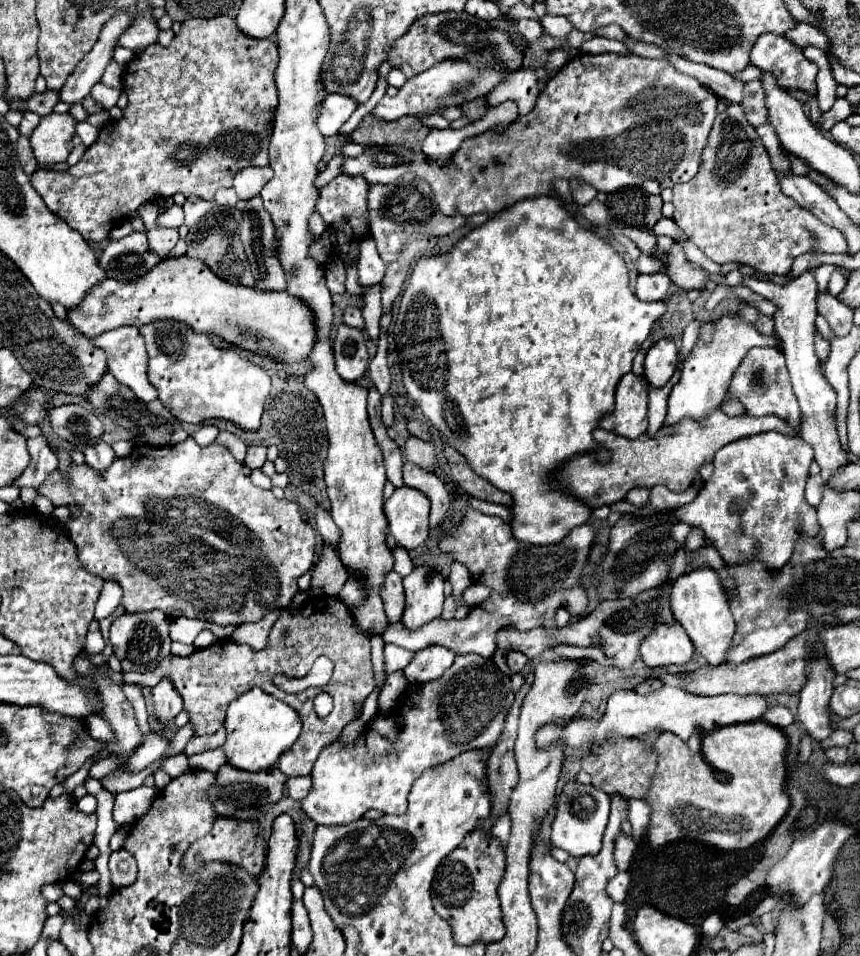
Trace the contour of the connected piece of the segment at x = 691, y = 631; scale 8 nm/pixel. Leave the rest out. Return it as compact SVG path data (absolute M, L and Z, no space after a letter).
M694 527L690 531L686 543L684 543L690 567L688 567L686 573L682 573L674 581L674 585L670 589L670 609L674 613L674 619L686 629L686 633L692 639L698 653L704 655L710 665L720 665L724 661L724 653L726 653L726 649L728 649L728 645L734 637L736 623L734 623L730 607L728 607L726 593L724 593L724 587L722 587L722 581L720 581L718 573L708 565L698 565L698 567L692 565L696 553L704 547L706 547L704 531L700 527Z

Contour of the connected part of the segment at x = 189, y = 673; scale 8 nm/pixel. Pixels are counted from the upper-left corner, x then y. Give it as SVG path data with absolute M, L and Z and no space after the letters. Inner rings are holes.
M310 597L302 603L300 609L290 611L288 607L280 611L274 629L270 631L268 643L262 651L252 649L250 645L238 645L230 639L216 641L206 649L196 649L188 657L168 655L162 665L150 673L134 673L134 683L140 687L152 689L162 677L168 677L174 689L184 699L186 711L190 715L190 725L194 727L194 735L212 735L224 725L224 713L232 699L240 697L252 687L260 687L272 697L288 703L292 709L300 713L302 733L298 741L286 749L278 759L278 769L288 777L310 775L320 751L334 743L340 731L360 715L360 709L366 697L374 691L374 673L370 663L370 639L352 623L348 615L348 607L338 597L324 599ZM320 655L328 655L334 661L334 673L328 685L324 687L308 687L302 693L284 693L272 683L274 675L286 677L304 677L314 661ZM318 693L330 693L334 699L334 709L328 717L318 717L314 711L314 699Z

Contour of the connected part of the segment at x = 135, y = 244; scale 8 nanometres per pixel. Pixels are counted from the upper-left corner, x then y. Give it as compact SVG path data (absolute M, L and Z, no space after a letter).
M138 231L118 241L110 239L108 247L98 259L106 275L118 281L132 281L134 277L142 277L142 273L148 273L154 265L158 265L158 261L160 257L150 251L146 235Z

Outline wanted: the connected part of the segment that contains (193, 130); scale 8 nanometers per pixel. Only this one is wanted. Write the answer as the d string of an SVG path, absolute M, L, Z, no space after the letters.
M220 15L212 19L188 19L182 23L180 33L174 37L174 41L168 47L162 47L158 43L146 47L140 51L124 69L124 93L128 95L128 105L124 107L124 117L116 123L108 123L108 129L100 131L98 141L92 145L92 159L80 159L74 167L68 167L68 171L48 171L38 169L32 175L32 185L44 199L46 207L64 219L72 229L80 231L80 235L86 241L100 241L104 239L112 227L116 227L122 217L128 217L128 213L136 211L146 201L160 201L166 197L172 197L176 193L182 193L186 197L200 197L206 201L214 201L214 193L220 187L232 187L232 179L240 169L246 167L268 167L268 143L272 133L272 121L274 121L274 109L278 107L276 97L276 83L274 83L274 69L278 65L278 51L274 49L274 43L270 39L250 39L244 33L238 31L236 21Z

